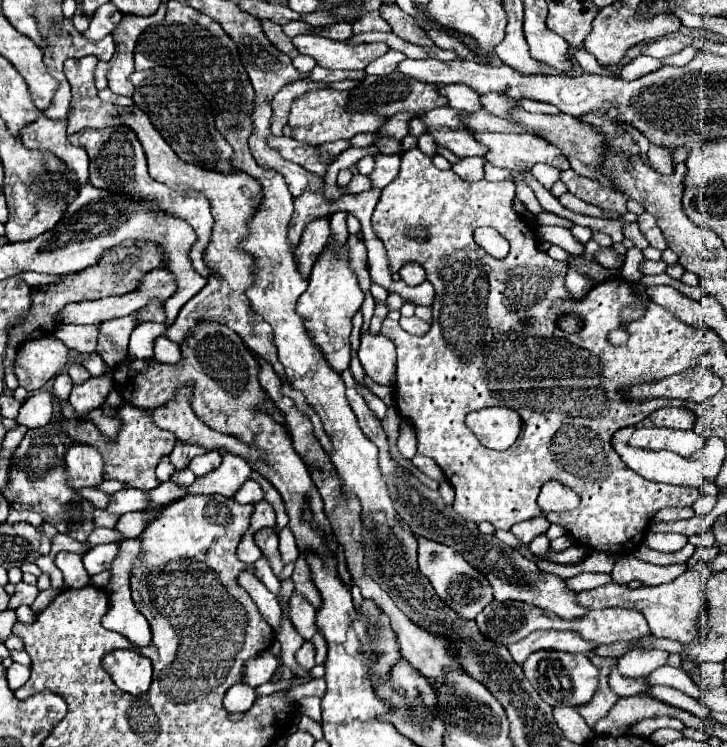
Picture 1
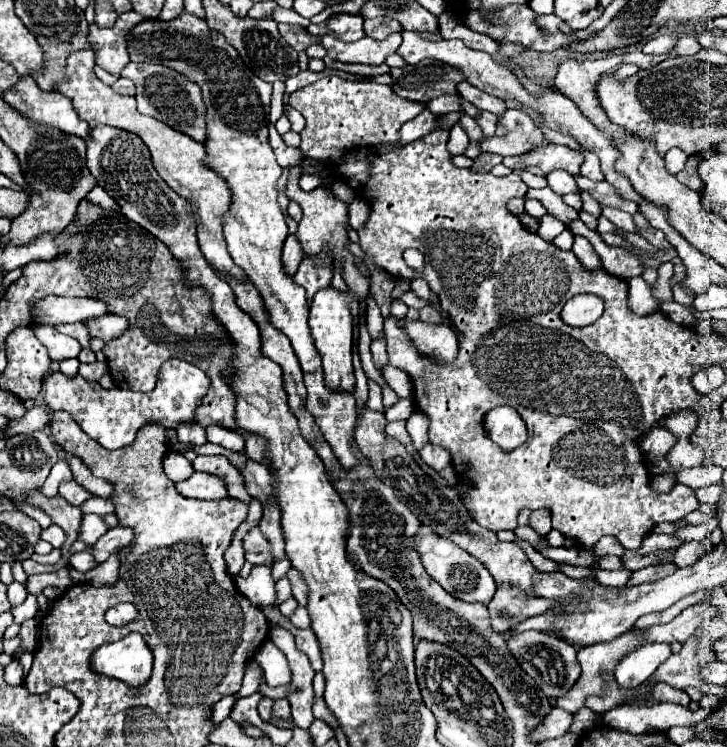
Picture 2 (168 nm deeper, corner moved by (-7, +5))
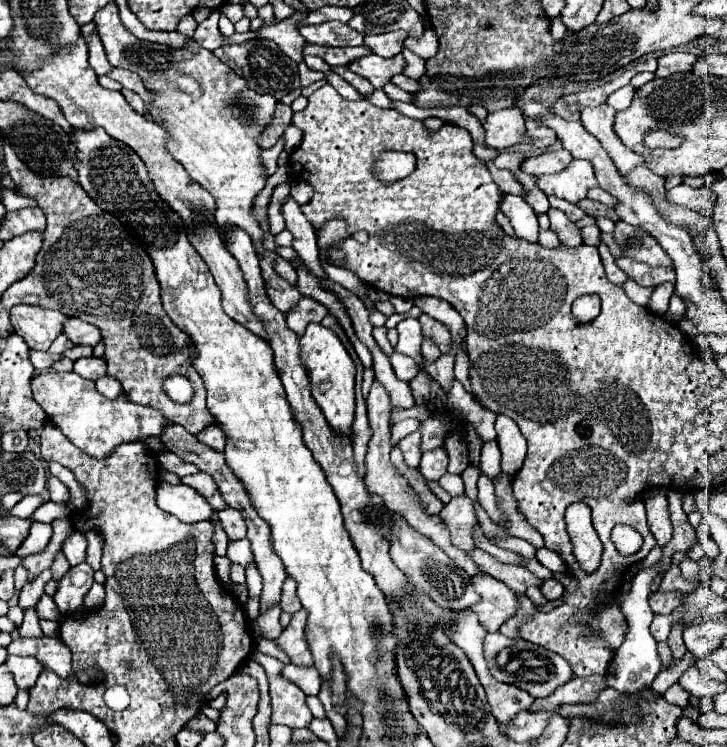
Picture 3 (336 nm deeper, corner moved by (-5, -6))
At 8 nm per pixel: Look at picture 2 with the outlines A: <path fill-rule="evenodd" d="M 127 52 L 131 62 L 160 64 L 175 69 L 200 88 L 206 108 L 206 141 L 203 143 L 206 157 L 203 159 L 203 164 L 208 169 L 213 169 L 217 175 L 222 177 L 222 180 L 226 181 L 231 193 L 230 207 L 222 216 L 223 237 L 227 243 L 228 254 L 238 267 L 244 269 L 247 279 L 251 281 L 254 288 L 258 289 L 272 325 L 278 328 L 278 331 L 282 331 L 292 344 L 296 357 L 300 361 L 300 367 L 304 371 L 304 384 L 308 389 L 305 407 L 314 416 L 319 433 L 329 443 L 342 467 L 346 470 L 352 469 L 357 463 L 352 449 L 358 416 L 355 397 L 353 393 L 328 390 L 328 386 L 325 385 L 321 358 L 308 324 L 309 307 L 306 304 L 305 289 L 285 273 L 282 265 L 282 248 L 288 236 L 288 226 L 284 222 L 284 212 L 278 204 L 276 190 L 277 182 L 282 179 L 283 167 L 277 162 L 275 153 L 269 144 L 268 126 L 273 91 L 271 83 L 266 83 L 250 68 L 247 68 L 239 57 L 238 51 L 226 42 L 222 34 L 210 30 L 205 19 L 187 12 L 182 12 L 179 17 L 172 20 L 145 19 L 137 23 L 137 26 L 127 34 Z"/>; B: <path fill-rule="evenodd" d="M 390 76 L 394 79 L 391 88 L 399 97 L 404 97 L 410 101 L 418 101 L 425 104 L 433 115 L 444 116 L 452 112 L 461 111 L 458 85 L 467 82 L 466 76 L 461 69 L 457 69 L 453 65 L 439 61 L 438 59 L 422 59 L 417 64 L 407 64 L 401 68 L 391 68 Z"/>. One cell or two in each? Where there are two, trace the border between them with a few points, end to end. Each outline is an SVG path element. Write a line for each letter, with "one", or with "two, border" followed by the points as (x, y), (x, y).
A: one
B: two, border (457, 94), (442, 94), (425, 104)

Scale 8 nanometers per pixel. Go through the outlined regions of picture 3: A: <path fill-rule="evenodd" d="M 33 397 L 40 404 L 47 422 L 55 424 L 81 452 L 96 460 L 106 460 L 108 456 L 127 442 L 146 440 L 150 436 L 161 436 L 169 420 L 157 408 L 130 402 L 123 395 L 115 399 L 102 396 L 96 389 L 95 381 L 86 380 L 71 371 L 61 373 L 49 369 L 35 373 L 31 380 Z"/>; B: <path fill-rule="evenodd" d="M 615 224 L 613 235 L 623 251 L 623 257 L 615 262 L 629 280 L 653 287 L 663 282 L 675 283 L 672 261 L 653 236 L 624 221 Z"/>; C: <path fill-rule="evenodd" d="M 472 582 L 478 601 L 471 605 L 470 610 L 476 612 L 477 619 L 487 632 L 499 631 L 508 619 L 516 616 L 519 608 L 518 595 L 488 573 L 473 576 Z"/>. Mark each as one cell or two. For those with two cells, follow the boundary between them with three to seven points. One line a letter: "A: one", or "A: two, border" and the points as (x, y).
A: one
B: two, border (623, 257), (631, 257), (652, 266), (672, 267)
C: one

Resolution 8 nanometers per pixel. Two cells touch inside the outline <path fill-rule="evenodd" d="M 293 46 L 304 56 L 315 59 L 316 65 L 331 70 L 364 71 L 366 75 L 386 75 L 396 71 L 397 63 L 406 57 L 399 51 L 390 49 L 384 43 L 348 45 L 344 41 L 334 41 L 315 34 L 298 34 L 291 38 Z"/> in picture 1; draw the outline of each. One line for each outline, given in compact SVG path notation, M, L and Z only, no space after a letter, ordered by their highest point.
M298 34L291 38L293 46L304 56L315 59L316 65L331 70L365 71L365 67L385 54L390 48L384 43L369 43L362 45L348 45L344 41L334 41L315 34Z
M387 50L375 61L371 61L365 67L366 75L386 75L396 71L397 63L402 62L406 57L399 51Z

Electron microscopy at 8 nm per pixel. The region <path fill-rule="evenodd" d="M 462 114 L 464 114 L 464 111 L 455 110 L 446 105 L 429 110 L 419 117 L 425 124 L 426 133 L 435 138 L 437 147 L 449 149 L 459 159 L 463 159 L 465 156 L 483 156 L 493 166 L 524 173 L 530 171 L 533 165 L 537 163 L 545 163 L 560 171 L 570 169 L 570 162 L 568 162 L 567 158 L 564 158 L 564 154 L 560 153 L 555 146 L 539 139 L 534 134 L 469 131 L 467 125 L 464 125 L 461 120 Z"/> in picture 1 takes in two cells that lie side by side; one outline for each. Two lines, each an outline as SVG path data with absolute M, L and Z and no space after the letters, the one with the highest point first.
M446 105L429 110L419 117L425 124L426 133L435 138L437 147L449 149L459 159L465 156L485 157L486 149L483 144L475 141L475 137L472 137L467 125L461 120L462 114L464 111Z
M469 131L486 149L485 159L493 166L511 171L530 171L533 165L545 163L565 171L570 162L555 146L528 133Z

